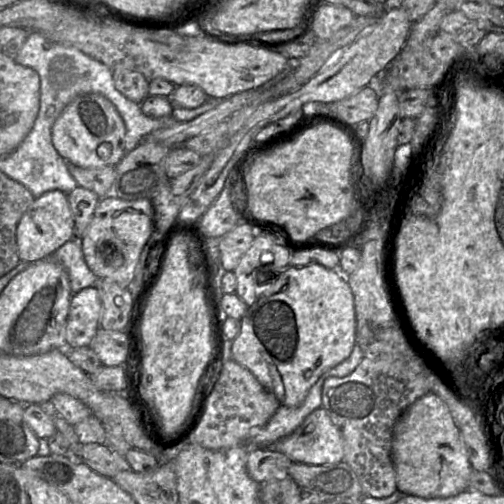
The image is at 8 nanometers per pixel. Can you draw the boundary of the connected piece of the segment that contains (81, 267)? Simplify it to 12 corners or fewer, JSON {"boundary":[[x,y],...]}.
{"boundary":[[79,238],[70,239],[47,257],[66,269],[73,294],[96,286]]}

